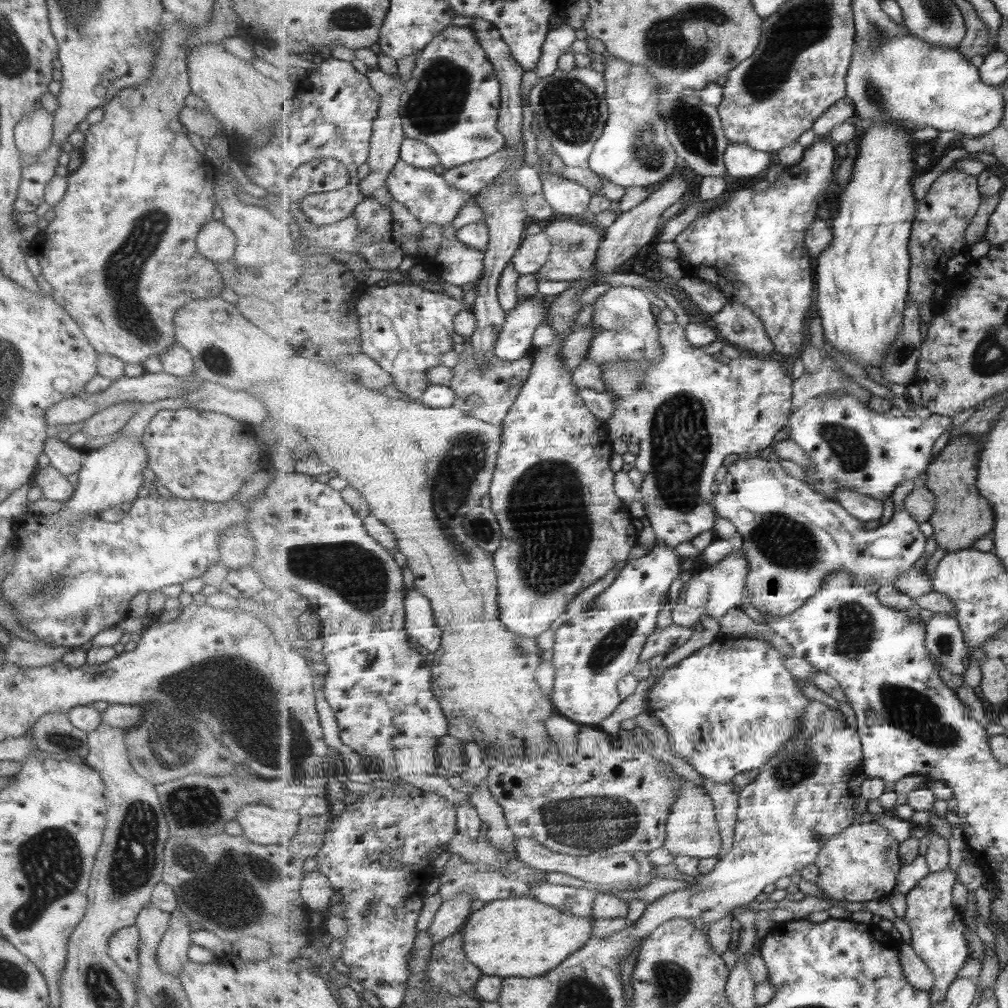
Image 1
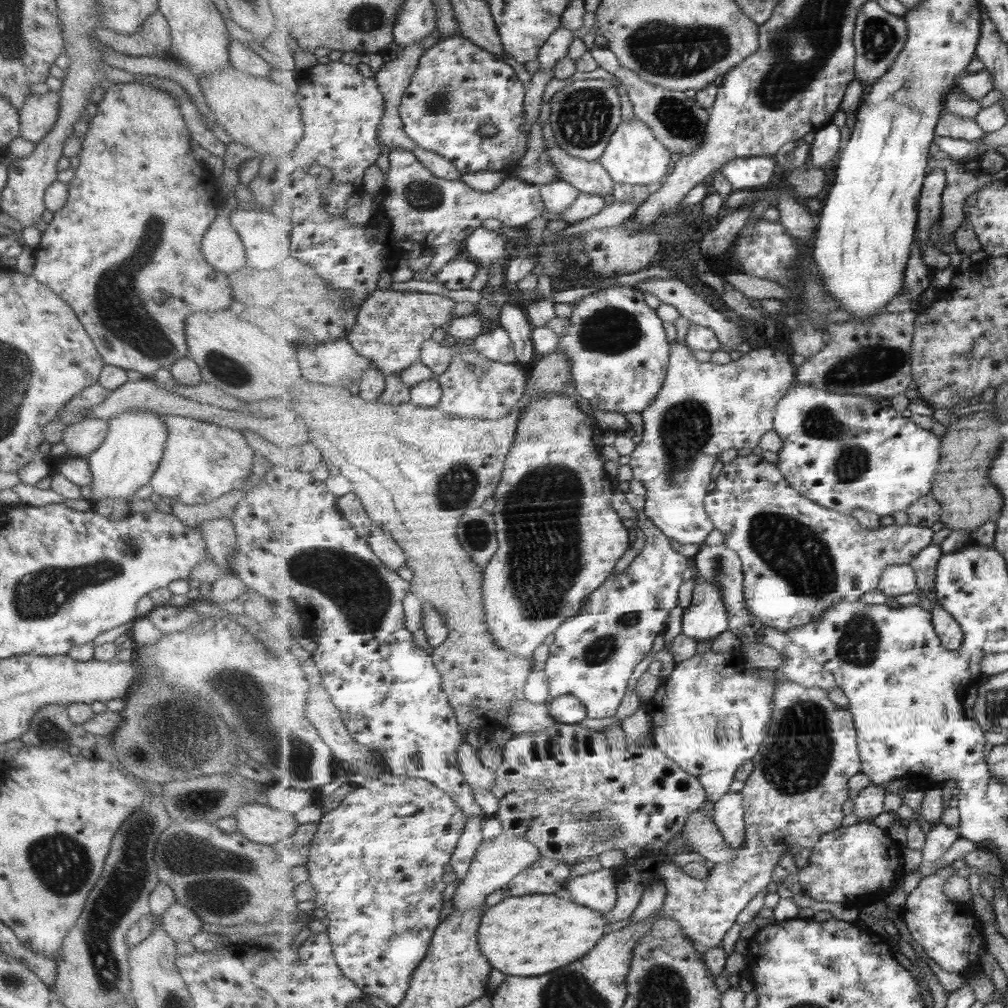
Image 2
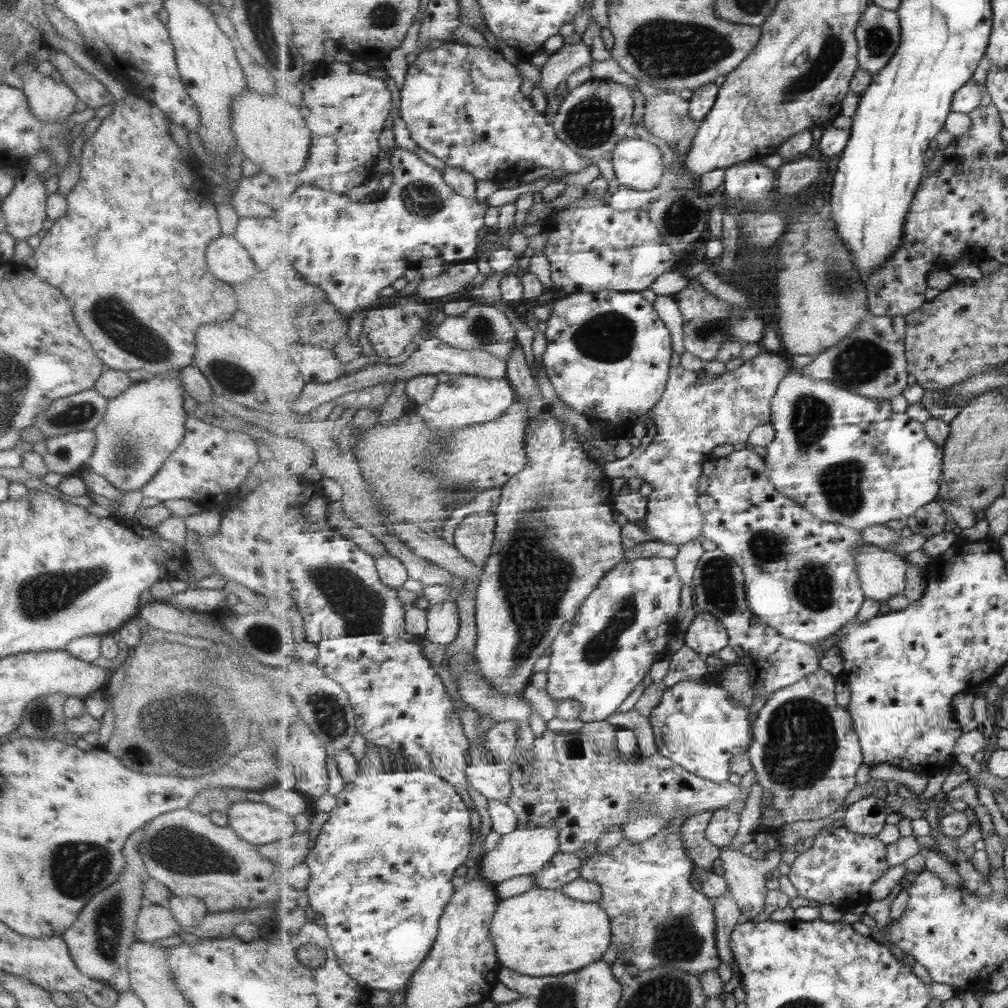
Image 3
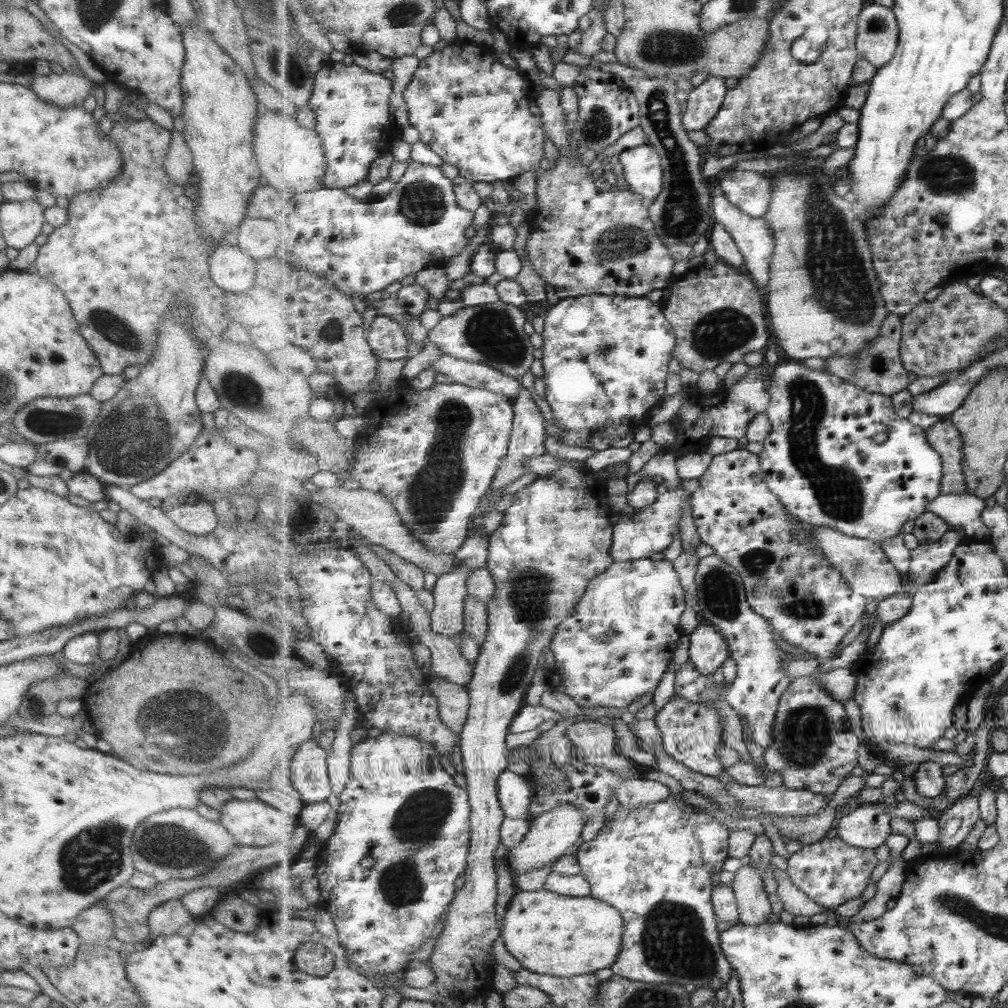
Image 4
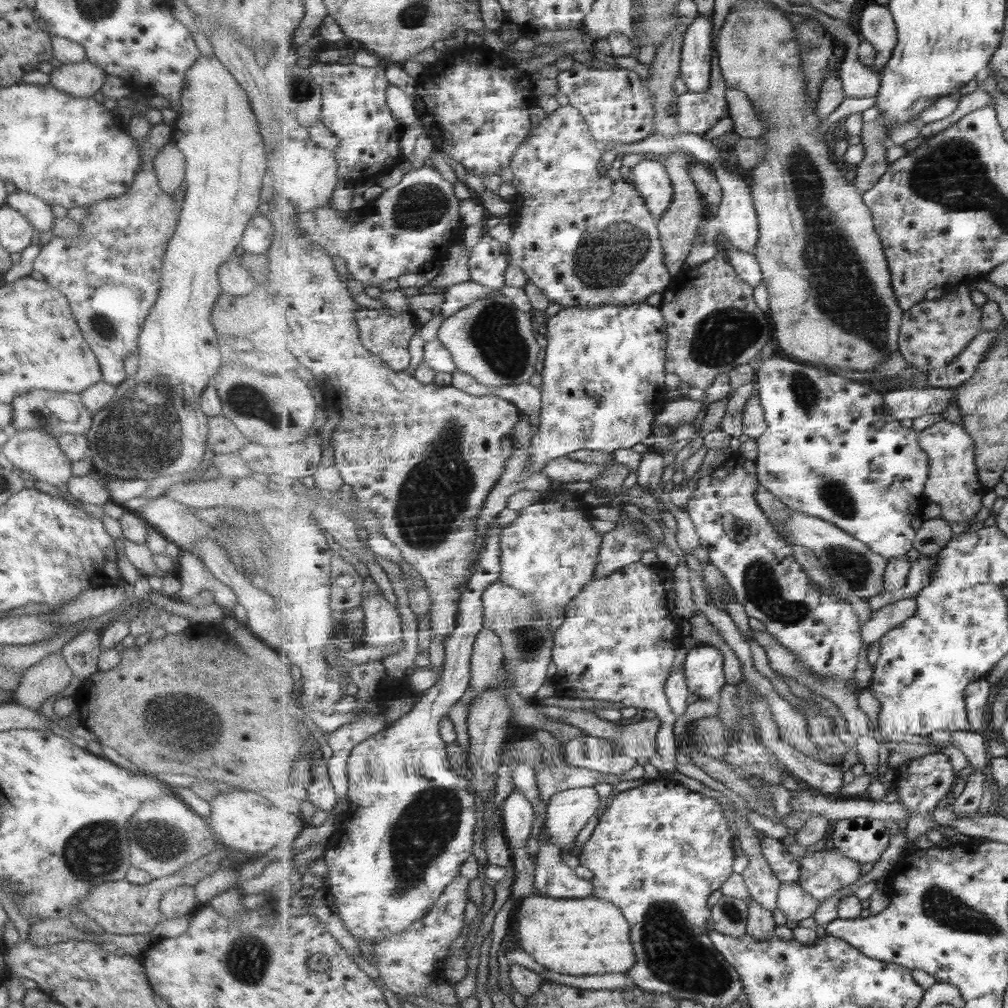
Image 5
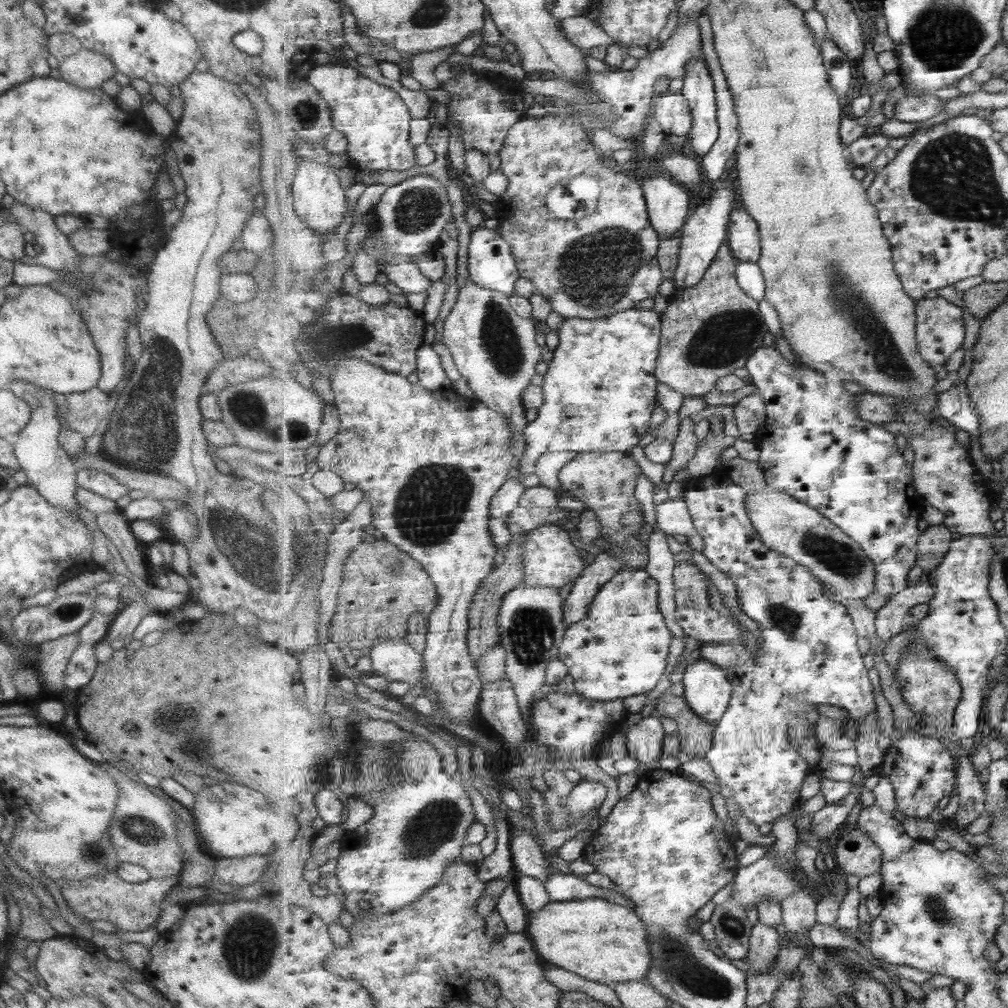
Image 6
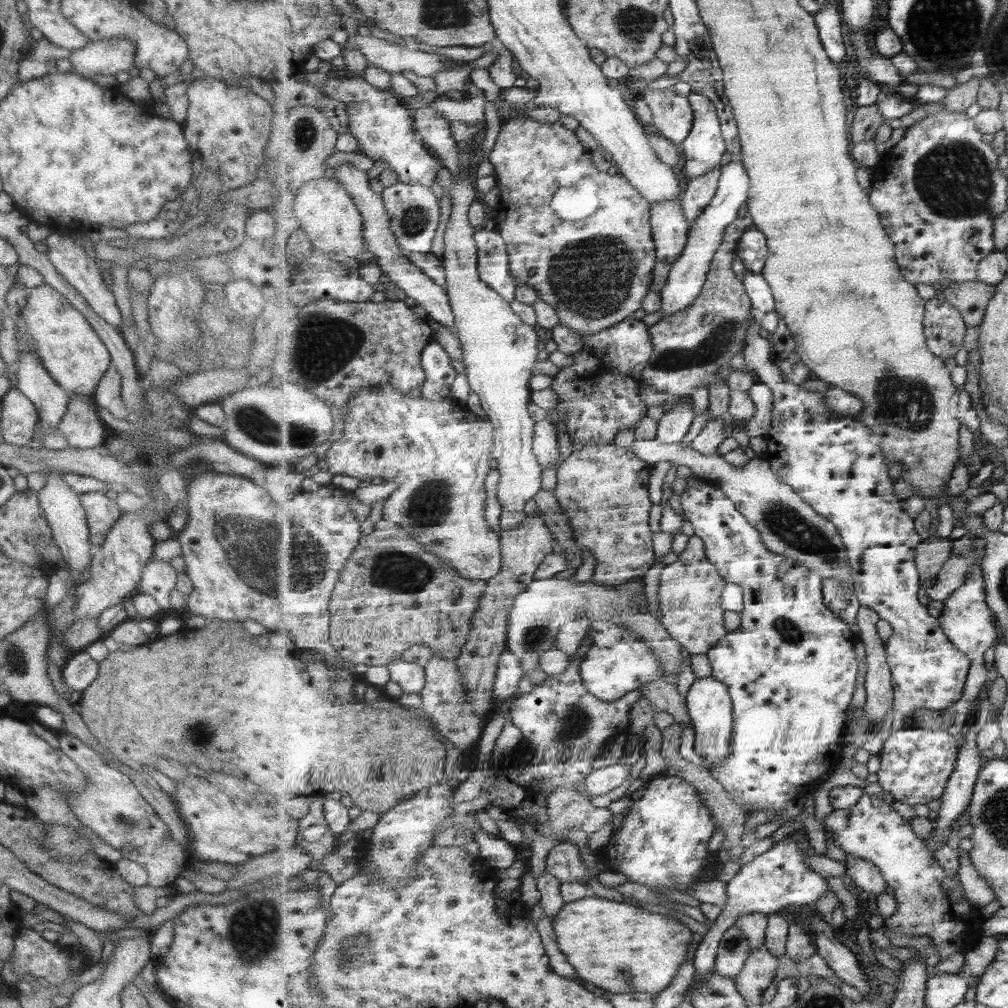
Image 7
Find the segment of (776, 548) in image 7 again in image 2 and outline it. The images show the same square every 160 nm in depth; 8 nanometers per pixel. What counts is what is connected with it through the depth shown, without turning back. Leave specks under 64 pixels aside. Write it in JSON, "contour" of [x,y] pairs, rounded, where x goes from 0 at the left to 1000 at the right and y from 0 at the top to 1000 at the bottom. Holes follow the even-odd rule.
{"contour":[[[903,560],[883,562],[875,569],[874,577],[870,584],[880,588],[881,592],[888,593],[908,587],[908,585],[912,584],[908,564]]]}

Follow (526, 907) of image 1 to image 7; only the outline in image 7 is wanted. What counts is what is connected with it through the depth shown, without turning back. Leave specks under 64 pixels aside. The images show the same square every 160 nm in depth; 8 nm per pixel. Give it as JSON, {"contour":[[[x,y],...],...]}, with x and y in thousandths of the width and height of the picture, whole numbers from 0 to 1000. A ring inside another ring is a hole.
{"contour":[[[585,888],[577,893],[559,899],[559,903],[549,913],[549,922],[555,936],[555,941],[563,948],[578,974],[587,980],[604,983],[609,986],[635,984],[652,988],[662,980],[674,959],[684,952],[684,938],[688,937],[689,925],[678,915],[659,911],[654,903],[639,898],[626,898],[624,895],[608,895],[600,891]]]}

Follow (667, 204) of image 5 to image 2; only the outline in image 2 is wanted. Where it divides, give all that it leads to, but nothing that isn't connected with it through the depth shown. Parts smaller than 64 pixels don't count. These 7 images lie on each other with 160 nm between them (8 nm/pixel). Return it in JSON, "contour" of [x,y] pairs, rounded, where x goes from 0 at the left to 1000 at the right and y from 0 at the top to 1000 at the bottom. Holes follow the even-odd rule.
{"contour":[[[634,116],[620,119],[608,133],[600,146],[594,160],[609,177],[610,182],[638,184],[654,181],[658,175],[663,175],[668,166],[668,153],[651,136],[649,129]]]}

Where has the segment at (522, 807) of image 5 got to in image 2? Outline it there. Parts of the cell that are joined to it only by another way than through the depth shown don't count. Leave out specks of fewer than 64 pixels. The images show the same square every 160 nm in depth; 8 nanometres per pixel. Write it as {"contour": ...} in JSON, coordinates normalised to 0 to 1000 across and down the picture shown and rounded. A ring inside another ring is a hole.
{"contour":[[[461,732],[454,740],[454,757],[461,769],[463,776],[469,782],[484,782],[488,784],[488,778],[492,771],[491,763],[479,758],[476,751],[476,742],[467,740]]]}

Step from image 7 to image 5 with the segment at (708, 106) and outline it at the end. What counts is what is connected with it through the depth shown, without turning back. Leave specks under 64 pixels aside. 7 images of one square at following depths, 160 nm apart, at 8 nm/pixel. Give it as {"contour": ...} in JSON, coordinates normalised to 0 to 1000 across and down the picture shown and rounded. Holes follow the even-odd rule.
{"contour":[[[692,15],[679,32],[676,78],[682,89],[690,92],[702,90],[707,77],[707,18]]]}

